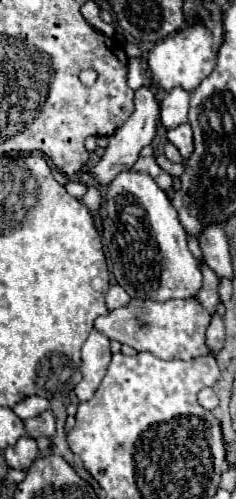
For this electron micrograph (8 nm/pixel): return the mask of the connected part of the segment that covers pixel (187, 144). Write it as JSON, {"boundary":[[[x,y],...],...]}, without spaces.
{"boundary":[[[180,124],[180,126],[172,128],[172,130],[168,130],[168,140],[180,150],[184,160],[188,160],[190,154],[194,152],[194,138],[192,138],[190,124]]]}

